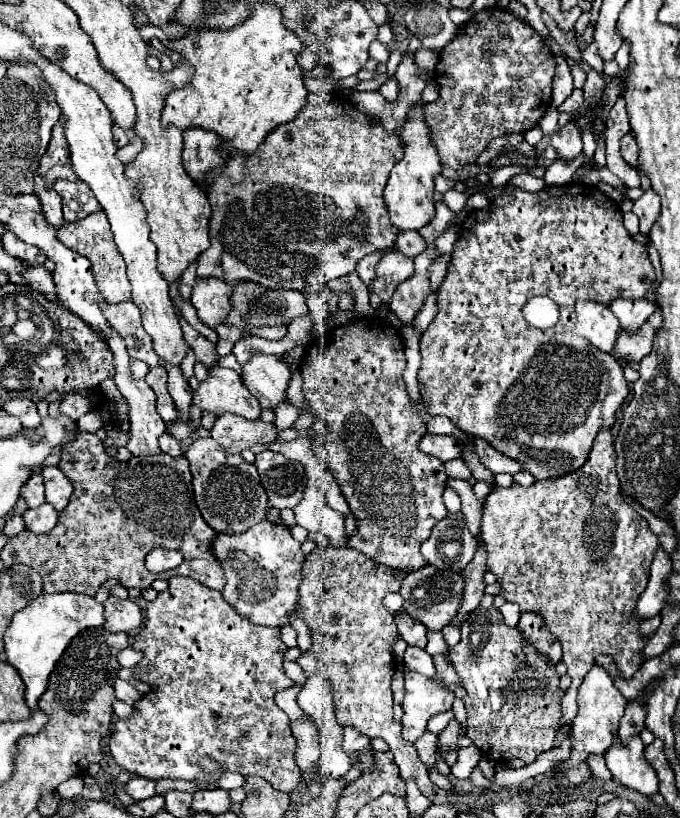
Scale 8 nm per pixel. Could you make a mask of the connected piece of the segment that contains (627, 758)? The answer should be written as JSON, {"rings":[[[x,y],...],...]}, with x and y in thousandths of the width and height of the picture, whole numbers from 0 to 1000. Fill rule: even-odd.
{"rings":[[[940,899],[928,901],[928,906],[910,906],[910,901],[904,901],[890,921],[890,933],[910,957],[957,974],[966,969],[969,955],[960,938],[949,930],[946,916],[949,911]]]}

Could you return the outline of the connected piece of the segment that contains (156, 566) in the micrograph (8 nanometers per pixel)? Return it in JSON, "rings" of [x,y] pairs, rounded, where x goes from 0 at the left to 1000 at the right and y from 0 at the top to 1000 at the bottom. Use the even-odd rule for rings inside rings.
{"rings":[[[225,671],[216,678],[216,696],[225,700],[240,700],[249,696],[257,696],[269,686],[269,678],[263,674],[246,674],[246,671]]]}

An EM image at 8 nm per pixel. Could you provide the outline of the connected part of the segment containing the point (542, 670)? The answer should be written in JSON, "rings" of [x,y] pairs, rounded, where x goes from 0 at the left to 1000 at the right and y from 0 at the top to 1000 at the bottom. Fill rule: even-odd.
{"rings":[[[699,744],[687,759],[678,764],[678,786],[660,793],[663,811],[684,840],[684,869],[687,869],[687,894],[684,899],[713,921],[716,928],[734,933],[751,925],[769,928],[775,935],[787,930],[793,921],[801,921],[813,913],[819,894],[819,881],[825,879],[825,855],[828,845],[822,842],[822,825],[816,815],[787,796],[787,791],[772,789],[766,774],[740,762],[734,744]]]}

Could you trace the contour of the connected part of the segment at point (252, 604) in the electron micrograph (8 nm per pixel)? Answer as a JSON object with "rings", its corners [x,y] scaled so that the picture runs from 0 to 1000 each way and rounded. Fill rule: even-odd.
{"rings":[[[387,637],[354,654],[319,654],[313,661],[313,676],[331,698],[334,713],[328,730],[337,740],[375,764],[425,764],[425,752],[437,737],[449,678],[443,676],[443,664],[428,656],[422,642]]]}

